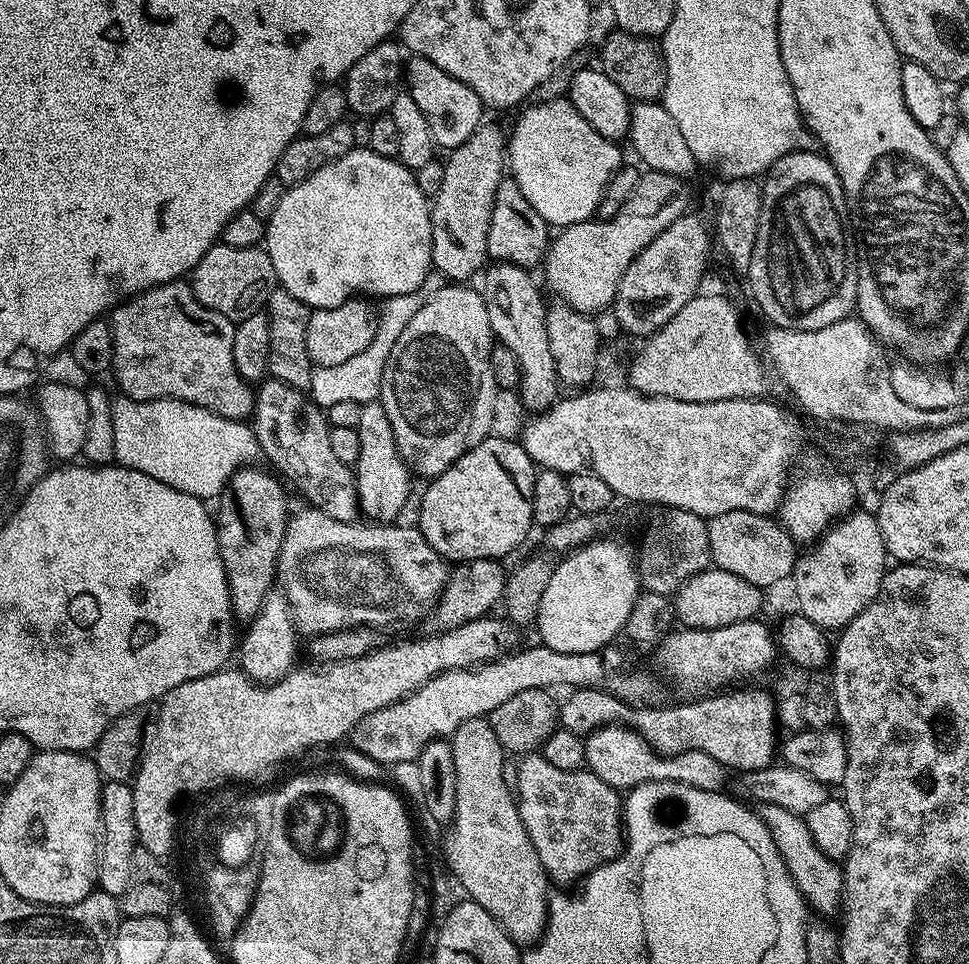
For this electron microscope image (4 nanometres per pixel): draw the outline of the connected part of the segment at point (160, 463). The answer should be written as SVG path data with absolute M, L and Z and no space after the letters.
M117 397L112 400L112 421L115 463L121 468L142 470L142 474L150 474L150 478L158 478L158 482L166 482L182 494L212 502L239 468L255 465L261 459L255 439L250 438L241 421L227 420L185 400Z

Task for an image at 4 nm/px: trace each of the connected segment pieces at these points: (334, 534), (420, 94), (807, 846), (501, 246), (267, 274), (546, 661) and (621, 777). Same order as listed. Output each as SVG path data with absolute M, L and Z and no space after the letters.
M304 506L301 512L293 511L288 517L288 525L282 542L282 550L280 557L276 563L276 579L278 581L279 591L284 593L288 600L288 605L292 611L292 621L296 624L297 633L304 632L309 638L322 636L326 632L341 632L347 628L374 628L384 630L387 624L396 624L399 620L416 620L423 621L424 617L432 611L432 605L440 599L440 594L448 585L448 577L450 575L449 565L444 557L439 556L434 550L434 546L430 546L430 542L426 542L426 538L420 532L419 527L403 528L400 522L338 522L338 518L330 518L330 514L326 514L320 508Z
M409 55L406 60L406 91L414 98L414 103L418 105L418 110L422 110L422 115L426 118L426 123L430 125L430 134L434 134L436 147L440 150L451 150L462 146L470 134L485 119L486 109L480 103L478 94L466 82L458 82L446 70L439 66L434 66L430 58Z
M773 804L759 805L758 815L760 821L770 830L770 838L774 838L774 846L778 846L786 862L786 870L804 896L805 905L824 918L832 918L835 912L837 915L842 908L844 891L842 868L837 861L831 860L829 856L822 854L822 850L818 850L818 846L812 841L807 819Z
M511 178L501 180L498 194L494 194L494 210L490 210L490 234L486 234L488 260L513 264L519 268L536 270L544 263L550 243L550 225L526 202L518 182Z
M217 242L196 263L190 273L192 293L210 310L222 314L227 320L239 322L250 314L261 311L268 303L268 295L277 287L274 262L270 262L263 247L239 248Z
M543 646L536 648L526 648L522 652L516 652L513 656L502 654L496 660L491 660L489 664L481 664L475 668L455 668L449 672L438 674L430 678L417 692L412 692L408 696L403 696L398 702L392 703L382 710L375 711L374 714L367 715L359 721L350 733L351 747L370 756L383 766L390 764L411 765L420 757L420 752L430 742L451 738L462 726L462 722L479 720L491 717L502 702L509 698L514 698L514 694L522 694L522 690L534 690L542 688L545 690L557 690L556 688L572 689L577 688L605 688L608 692L613 692L619 700L625 700L627 704L633 706L656 706L661 703L664 696L663 688L648 680L646 673L638 668L631 668L628 660L624 657L624 652L617 646L601 648L599 652L587 652L586 654L558 654L558 650L550 650Z
M606 724L587 733L584 741L587 771L602 778L606 786L617 790L631 790L646 782L678 782L682 786L690 786L707 792L721 791L725 786L726 769L710 754L702 754L702 750L686 750L677 756L662 756L655 752L643 738L622 724Z

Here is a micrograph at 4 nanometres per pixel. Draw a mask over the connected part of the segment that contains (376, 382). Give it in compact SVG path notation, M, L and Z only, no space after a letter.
M432 274L425 280L423 288L414 290L410 294L398 294L397 296L387 297L381 303L384 305L378 308L374 338L370 342L370 346L366 346L366 350L362 350L362 354L354 354L354 358L350 358L338 366L313 367L310 386L307 389L312 403L320 405L325 410L330 406L334 406L334 402L373 403L380 394L383 367L386 366L390 350L393 349L394 344L401 337L402 330L406 330L406 325L414 319L414 314L418 314L418 310L422 310L424 303L437 290L444 287L445 283L445 277L439 274Z

